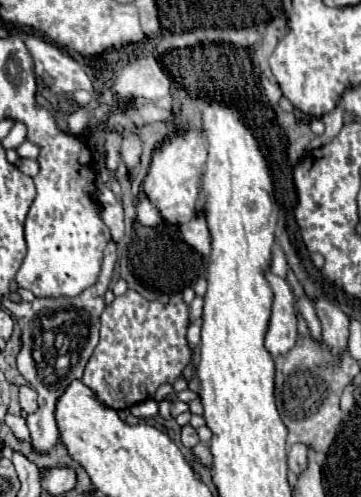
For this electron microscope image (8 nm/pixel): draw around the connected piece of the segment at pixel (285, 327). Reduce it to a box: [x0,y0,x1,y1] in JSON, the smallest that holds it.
[264,272,296,358]

